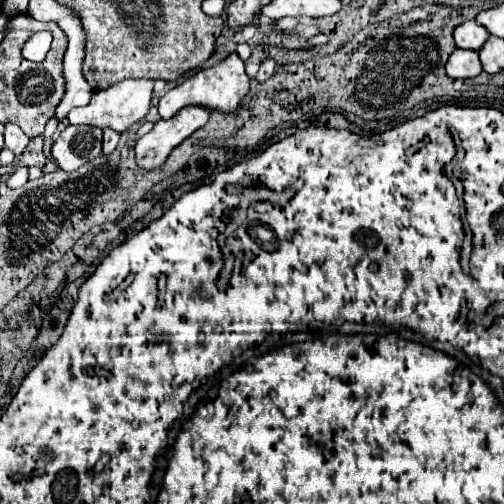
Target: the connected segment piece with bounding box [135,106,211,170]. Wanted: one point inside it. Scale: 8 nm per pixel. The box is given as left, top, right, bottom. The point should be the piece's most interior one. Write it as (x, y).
(151, 151)

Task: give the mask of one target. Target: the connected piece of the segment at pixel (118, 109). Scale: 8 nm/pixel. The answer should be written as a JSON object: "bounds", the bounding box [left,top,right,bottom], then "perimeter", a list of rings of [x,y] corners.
{"bounds":[67,80,153,132],"perimeter":[[[125,80],[125,82],[113,84],[107,90],[93,92],[91,102],[87,106],[71,110],[67,118],[69,118],[71,124],[89,124],[89,126],[97,126],[97,128],[109,126],[109,128],[113,128],[117,132],[125,132],[133,124],[143,120],[145,114],[149,112],[151,92],[153,92],[153,80]]]}

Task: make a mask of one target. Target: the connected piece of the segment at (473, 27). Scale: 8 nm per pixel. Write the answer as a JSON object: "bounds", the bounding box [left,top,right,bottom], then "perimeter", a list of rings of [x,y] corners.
{"bounds":[453,20,489,50],"perimeter":[[[467,20],[467,22],[463,22],[463,24],[457,26],[457,30],[455,30],[453,36],[455,36],[457,48],[479,50],[483,46],[483,42],[489,38],[489,32],[477,20]]]}

